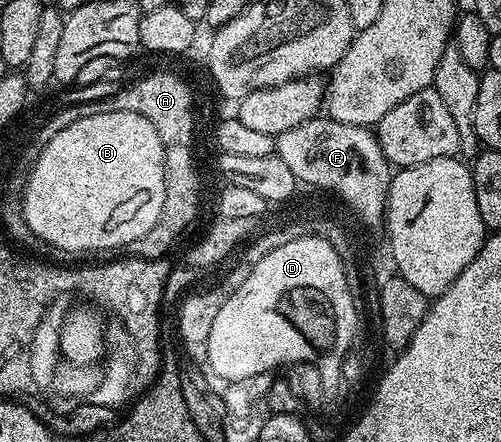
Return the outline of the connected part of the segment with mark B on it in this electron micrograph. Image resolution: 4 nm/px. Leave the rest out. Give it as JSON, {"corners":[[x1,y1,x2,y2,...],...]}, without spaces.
{"corners":[[109,112,108,114,91,114,88,118,80,118,80,122,72,122,72,126,64,126,51,140,45,141,39,151,39,160,26,178,26,189,22,194,23,214,27,219,28,226,42,240,43,245,51,244,62,252,102,252,105,248,122,248,133,245,152,226,156,226,156,218,164,210,165,194,165,150,167,145,160,138,156,126,148,122,141,114,131,112]]}

